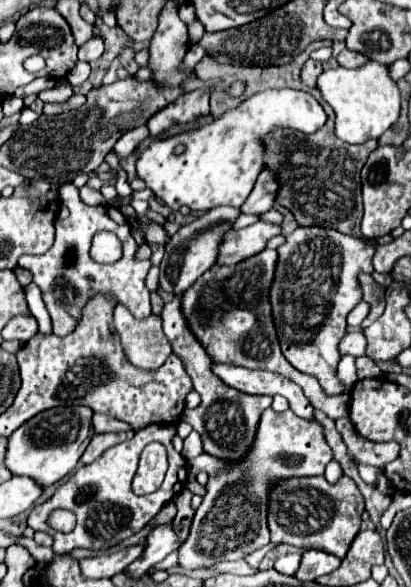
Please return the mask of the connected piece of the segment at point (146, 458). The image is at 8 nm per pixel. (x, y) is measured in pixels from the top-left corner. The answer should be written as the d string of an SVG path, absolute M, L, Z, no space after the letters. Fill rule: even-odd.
M152 442L142 450L138 472L132 482L134 494L150 494L156 492L164 480L168 468L166 448L160 442Z

